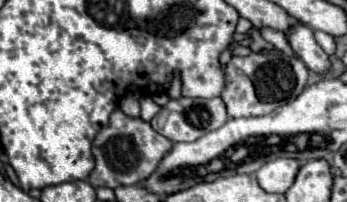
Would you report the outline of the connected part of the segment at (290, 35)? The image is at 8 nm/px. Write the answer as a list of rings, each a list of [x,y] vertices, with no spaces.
[[[294,24],[290,26],[286,32],[286,42],[290,44],[290,48],[298,54],[298,58],[314,72],[322,74],[330,68],[330,62],[328,62],[328,56],[326,52],[318,46],[318,42],[314,40],[314,34],[312,34],[312,28],[306,26],[306,24]]]

